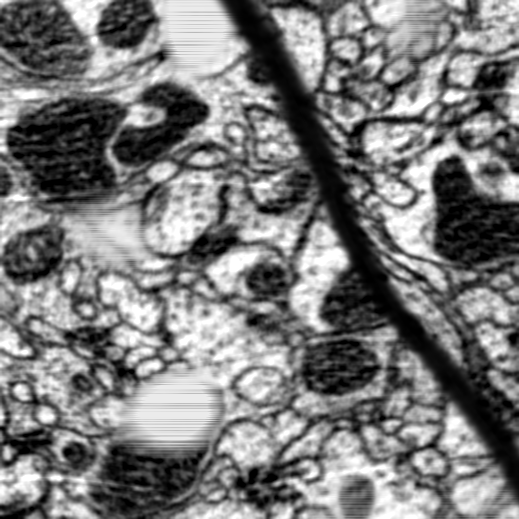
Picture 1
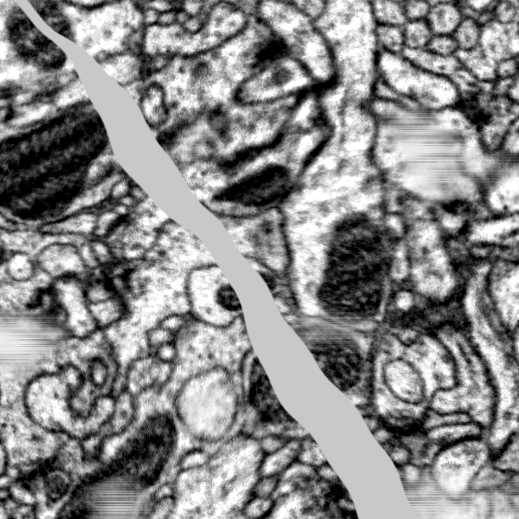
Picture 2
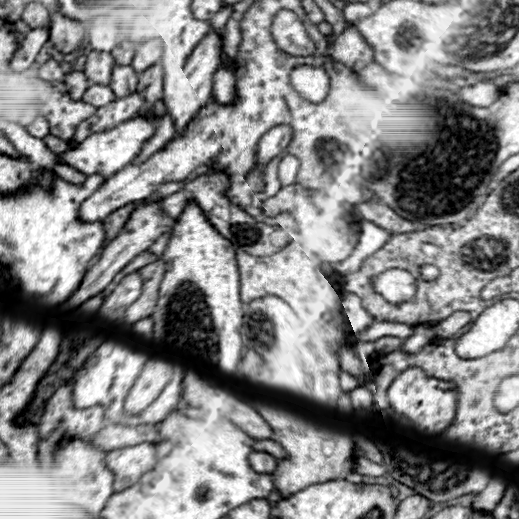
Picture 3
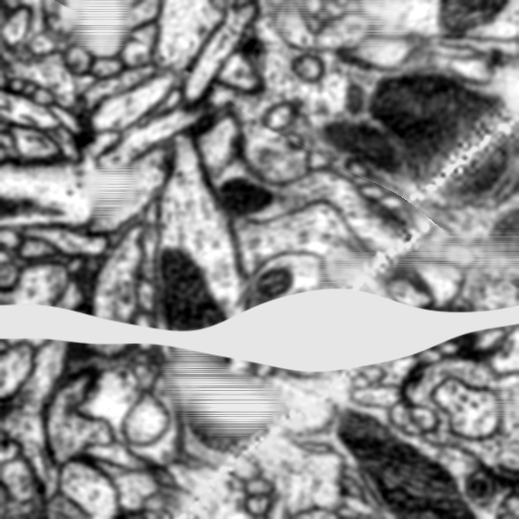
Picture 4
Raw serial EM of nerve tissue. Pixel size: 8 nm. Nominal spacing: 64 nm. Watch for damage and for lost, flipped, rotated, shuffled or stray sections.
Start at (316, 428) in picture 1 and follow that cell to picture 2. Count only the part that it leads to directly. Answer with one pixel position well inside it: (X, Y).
(276, 463)

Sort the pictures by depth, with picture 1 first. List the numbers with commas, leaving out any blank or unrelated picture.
1, 3, 4, 2

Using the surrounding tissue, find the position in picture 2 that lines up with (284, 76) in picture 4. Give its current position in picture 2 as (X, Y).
(226, 75)

